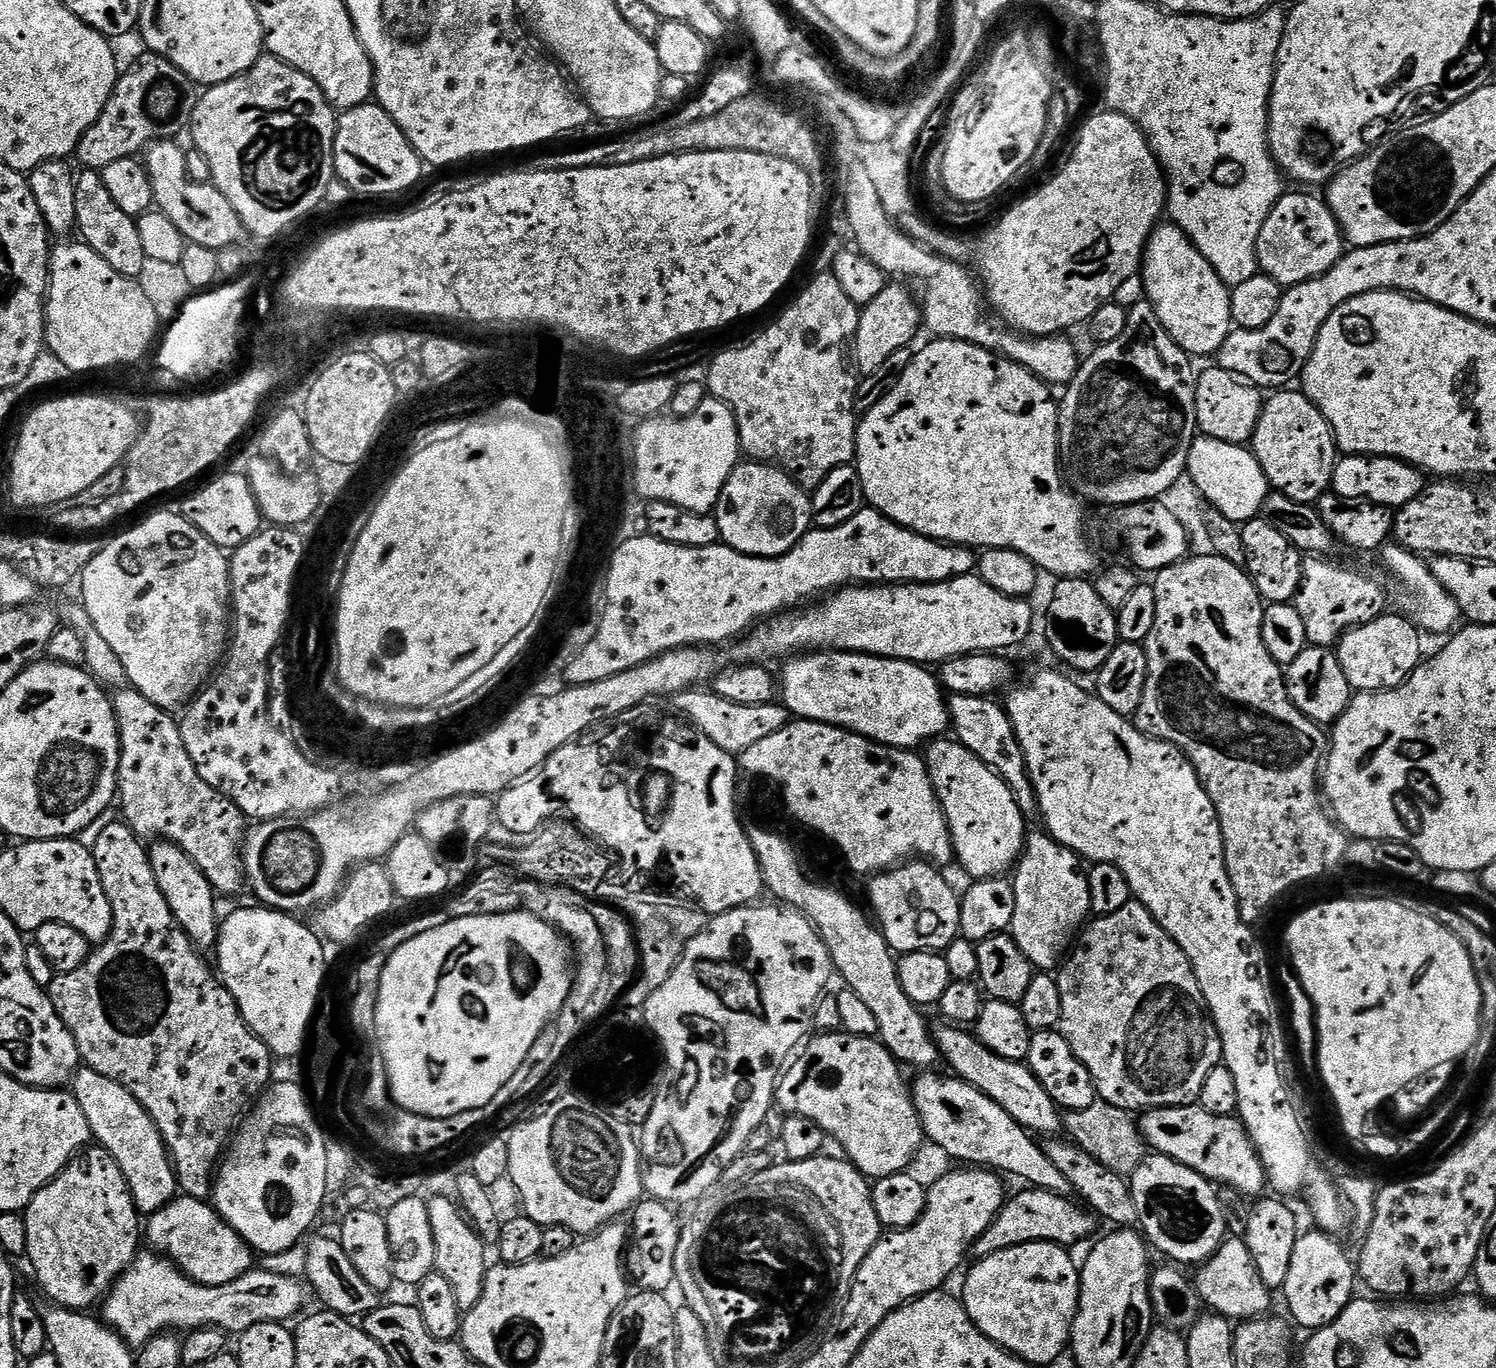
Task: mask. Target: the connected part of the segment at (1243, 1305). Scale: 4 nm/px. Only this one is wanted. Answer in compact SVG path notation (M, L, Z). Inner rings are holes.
M1229 1235L1222 1247L1209 1258L1205 1264L1195 1269L1194 1283L1200 1294L1200 1299L1208 1304L1213 1313L1225 1316L1233 1322L1258 1320L1273 1311L1273 1289L1262 1282L1262 1274L1258 1274L1258 1266L1254 1266L1254 1258L1248 1249L1248 1243L1243 1238Z

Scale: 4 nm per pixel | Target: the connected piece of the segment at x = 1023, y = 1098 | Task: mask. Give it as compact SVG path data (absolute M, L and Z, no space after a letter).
M951 1022L941 1025L941 1028L935 1029L934 1032L936 1046L943 1061L946 1064L948 1062L953 1068L951 1071L959 1079L973 1084L978 1090L982 1090L982 1094L998 1102L998 1106L1002 1106L1002 1110L1006 1110L1006 1114L1010 1114L1014 1122L1027 1128L1029 1133L1041 1132L1042 1137L1052 1138L1061 1131L1061 1109L1056 1107L1050 1094L1046 1094L1042 1082L1038 1082L1038 1078L1028 1069L1027 1063L1010 1058L998 1058L998 1054L991 1052L967 1027L957 1026Z

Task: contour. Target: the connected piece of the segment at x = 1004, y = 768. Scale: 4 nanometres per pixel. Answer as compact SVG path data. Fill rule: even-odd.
M953 695L948 700L948 719L954 729L955 739L965 744L978 759L990 767L1008 784L1025 817L1037 815L1036 792L1028 777L1028 767L1024 765L1024 755L1020 753L1020 743L1014 734L1007 711L995 704L995 699L986 696Z

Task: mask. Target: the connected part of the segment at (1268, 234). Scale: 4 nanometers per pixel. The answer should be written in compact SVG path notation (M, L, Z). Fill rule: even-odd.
M1292 190L1285 191L1284 195L1281 196L1278 203L1272 207L1270 210L1270 214L1266 218L1266 222L1262 222L1262 234L1258 234L1258 246L1256 247L1256 257L1258 258L1258 262L1260 263L1259 271L1263 273L1263 275L1270 277L1276 284L1279 284L1281 289L1287 290L1289 288L1293 288L1295 284L1301 284L1302 282L1306 282L1310 278L1318 278L1322 275L1326 270L1330 270L1330 266L1334 266L1337 264L1339 260L1344 257L1346 251L1346 241L1344 239L1344 232L1340 229L1340 224L1336 221L1336 215L1332 213L1330 210L1330 206L1328 205L1327 199L1321 198L1320 200L1316 196L1307 196L1307 191L1304 190L1296 190L1300 192L1292 192Z

